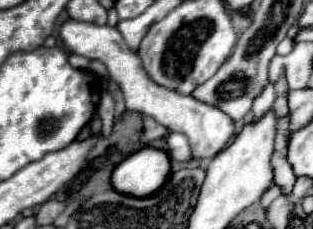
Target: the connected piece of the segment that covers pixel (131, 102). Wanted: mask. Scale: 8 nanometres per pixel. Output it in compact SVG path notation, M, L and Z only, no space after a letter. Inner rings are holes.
M68 19L62 23L58 37L70 53L88 59L98 59L108 67L108 75L120 87L128 111L150 115L164 127L184 133L188 137L194 159L198 161L212 159L234 139L234 131L236 131L234 121L224 111L218 111L218 107L210 107L206 103L198 103L192 95L178 95L176 91L166 91L166 87L158 87L152 79L148 79L148 75L142 71L142 61L138 59L138 55L134 55L134 51L126 47L116 27L78 23L74 19Z

